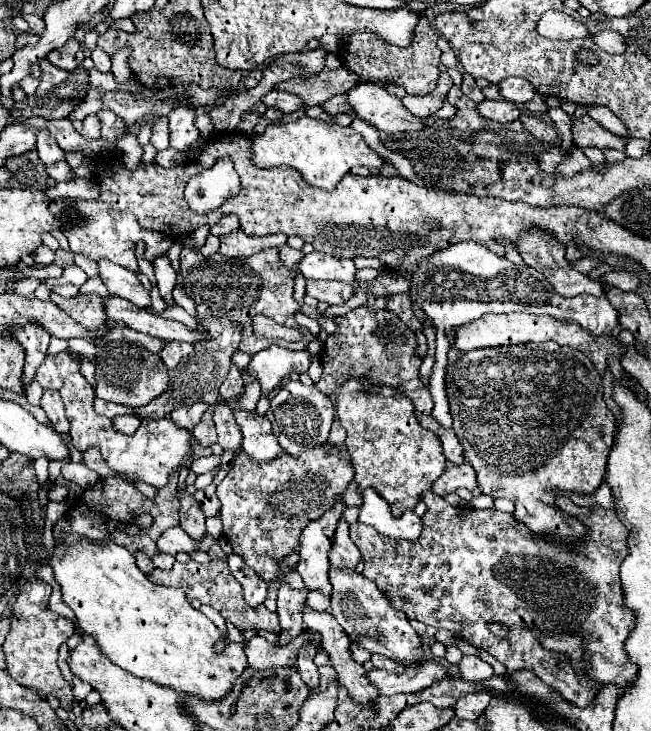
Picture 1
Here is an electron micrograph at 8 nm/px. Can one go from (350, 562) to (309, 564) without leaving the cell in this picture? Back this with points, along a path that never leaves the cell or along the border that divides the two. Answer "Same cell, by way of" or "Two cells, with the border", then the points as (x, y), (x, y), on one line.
Two cells, with the border (331, 567), (328, 557), (328, 551), (330, 551), (331, 549), (332, 539), (334, 538), (335, 528), (337, 527), (338, 521), (343, 517)

